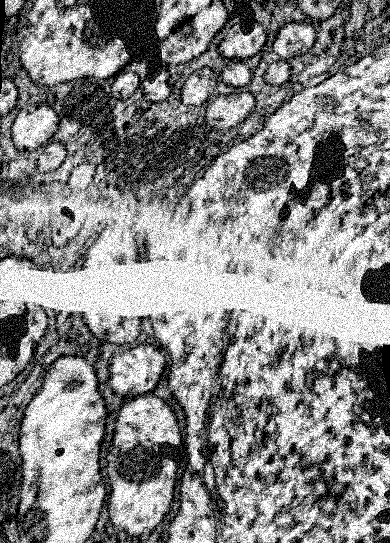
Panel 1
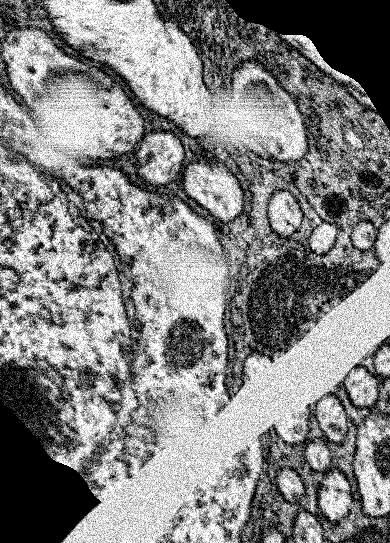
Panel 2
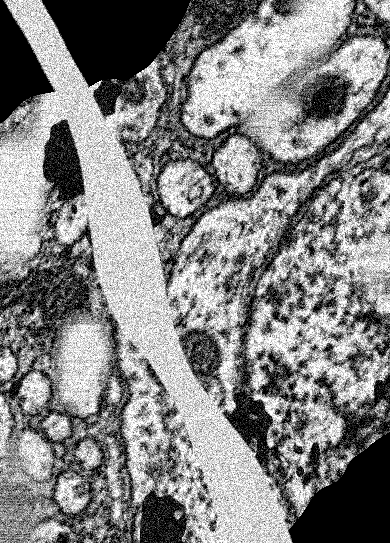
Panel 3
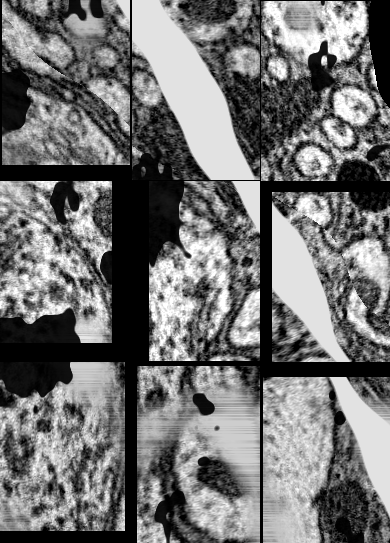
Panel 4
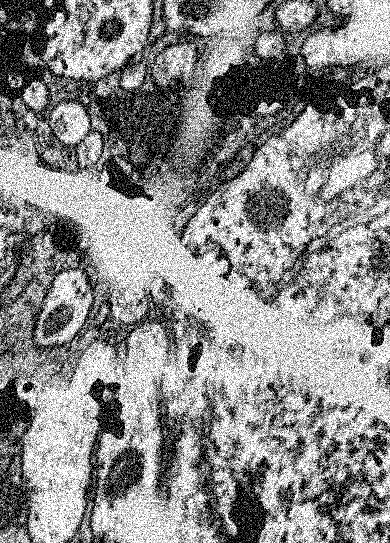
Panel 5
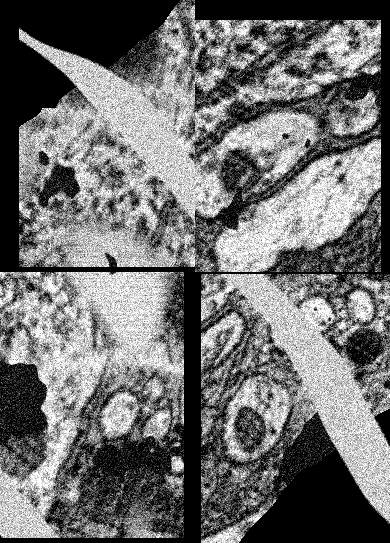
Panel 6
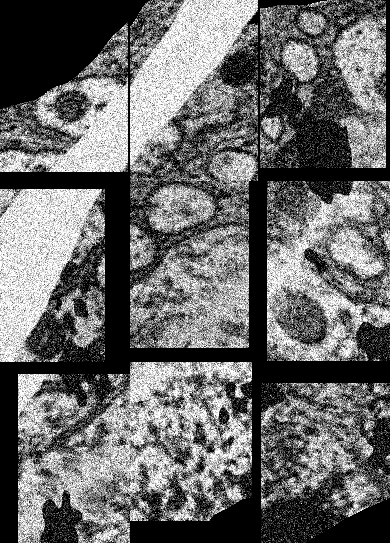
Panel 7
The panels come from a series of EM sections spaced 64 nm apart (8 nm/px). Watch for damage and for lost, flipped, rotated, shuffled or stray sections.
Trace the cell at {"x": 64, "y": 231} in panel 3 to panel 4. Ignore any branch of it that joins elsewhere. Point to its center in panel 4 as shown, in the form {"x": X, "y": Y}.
{"x": 314, "y": 209}

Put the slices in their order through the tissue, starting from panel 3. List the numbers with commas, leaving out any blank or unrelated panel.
3, 1, 7, 2, 6, 4, 5

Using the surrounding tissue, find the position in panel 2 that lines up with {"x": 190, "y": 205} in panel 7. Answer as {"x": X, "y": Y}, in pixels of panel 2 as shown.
{"x": 224, "y": 195}

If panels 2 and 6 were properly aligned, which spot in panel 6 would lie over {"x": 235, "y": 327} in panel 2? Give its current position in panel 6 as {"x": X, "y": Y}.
{"x": 76, "y": 467}

